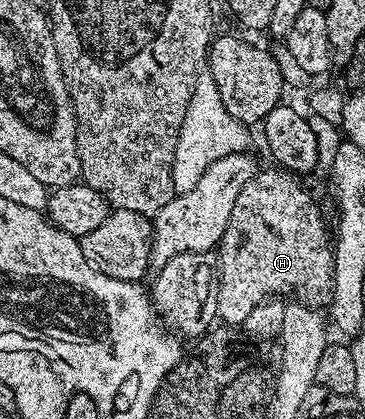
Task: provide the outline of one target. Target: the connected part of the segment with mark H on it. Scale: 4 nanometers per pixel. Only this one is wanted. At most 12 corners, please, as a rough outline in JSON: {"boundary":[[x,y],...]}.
{"boundary":[[257,170],[220,238],[218,316],[333,284],[295,174]]}

